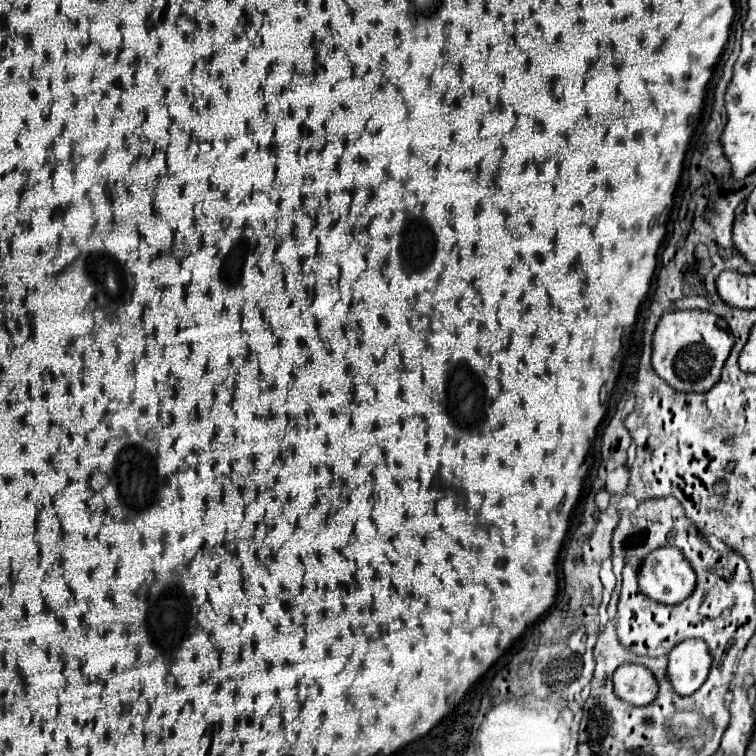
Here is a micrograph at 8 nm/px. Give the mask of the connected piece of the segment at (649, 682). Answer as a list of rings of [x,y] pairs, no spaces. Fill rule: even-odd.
[[[622,664],[614,672],[614,692],[628,704],[650,704],[658,694],[658,680],[644,664]]]

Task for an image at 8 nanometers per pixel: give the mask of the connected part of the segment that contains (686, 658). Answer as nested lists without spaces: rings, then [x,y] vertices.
[[[686,640],[668,654],[668,680],[680,696],[690,696],[706,682],[710,666],[708,644],[704,640]]]

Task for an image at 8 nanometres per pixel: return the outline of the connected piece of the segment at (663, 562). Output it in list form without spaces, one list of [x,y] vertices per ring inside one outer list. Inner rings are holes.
[[[664,546],[644,558],[638,584],[656,602],[680,604],[696,588],[696,572],[678,548]]]

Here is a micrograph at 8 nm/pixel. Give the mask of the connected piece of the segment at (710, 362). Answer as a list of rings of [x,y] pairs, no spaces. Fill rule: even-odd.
[[[708,310],[664,312],[654,332],[652,366],[656,374],[680,392],[706,392],[722,374],[722,366],[734,346],[734,334],[724,318]]]

